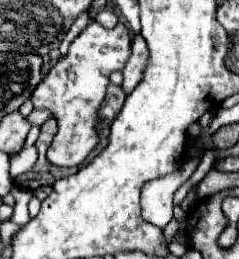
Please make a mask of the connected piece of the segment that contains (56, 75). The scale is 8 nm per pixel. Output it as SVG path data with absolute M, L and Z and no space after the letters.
M92 21L72 41L68 55L64 55L32 91L30 101L34 103L34 109L48 109L58 121L58 133L48 149L50 163L60 167L76 167L96 149L100 141L98 111L110 83L108 77L112 71L122 71L126 59L130 57L130 47L132 39L124 23L118 23L114 29L104 29Z

